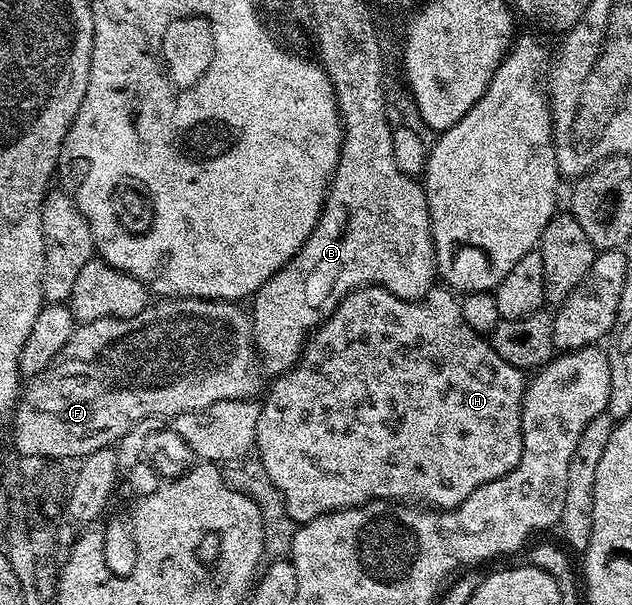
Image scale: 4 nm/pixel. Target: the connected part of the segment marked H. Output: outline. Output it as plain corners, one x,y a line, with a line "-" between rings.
362,286
358,290
354,290
338,307
334,309
330,315
322,321
322,325
313,331
307,337
300,353
297,355
294,367
287,374
282,374
270,386
270,391
266,394
262,406
258,410
258,419
256,420
256,436
254,437
254,450
256,456
264,464
264,472
268,472
268,476
272,479
272,484
276,484
276,488
280,488
280,492
284,496
284,504
288,508
288,516
292,516
295,524
311,522
325,514
331,514
333,510
347,510
349,506
362,506
366,502
376,502
379,500
409,500
414,504
421,504
426,508
435,510
457,510
460,504
464,504
464,500
468,500
468,496
472,496
472,492
476,492
476,488
480,488
485,482
491,482
497,478
502,478
508,472
512,472
512,468
516,468
516,464
522,458
522,397
526,391
527,375
521,370
517,370
512,364
508,364
508,360
500,360
500,356
496,356
496,352
490,347
489,341
483,335
477,334
472,328
468,328
467,322
464,320
464,312
462,311
461,301
456,297
455,291
449,288
432,288
426,297
416,301
409,302
400,296
396,296
392,292
388,292
382,286

